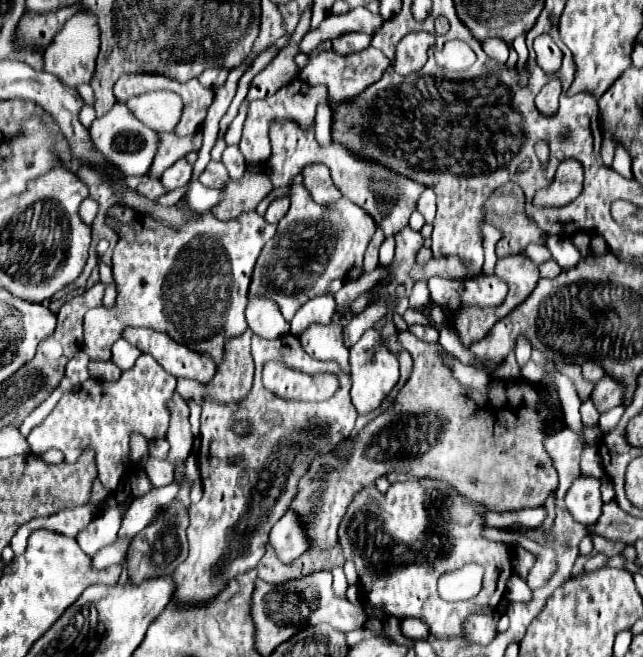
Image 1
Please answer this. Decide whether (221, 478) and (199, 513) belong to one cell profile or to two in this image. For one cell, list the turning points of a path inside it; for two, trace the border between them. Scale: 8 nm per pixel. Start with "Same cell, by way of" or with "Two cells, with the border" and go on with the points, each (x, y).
Same cell, by way of (210, 506)

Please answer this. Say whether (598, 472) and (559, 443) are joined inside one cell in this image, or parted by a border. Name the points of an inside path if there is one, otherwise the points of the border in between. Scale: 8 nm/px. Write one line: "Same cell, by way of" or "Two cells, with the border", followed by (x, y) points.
Two cells, with the border (581, 475), (581, 457), (584, 446), (586, 444), (597, 445)

